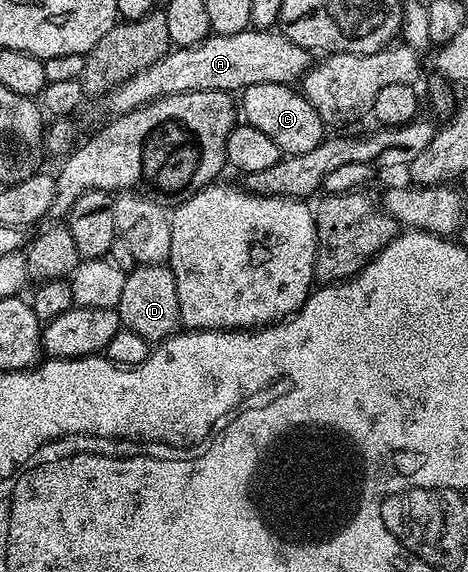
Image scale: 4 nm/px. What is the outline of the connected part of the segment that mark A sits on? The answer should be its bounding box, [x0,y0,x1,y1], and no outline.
[108,29,313,116]

